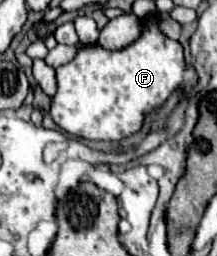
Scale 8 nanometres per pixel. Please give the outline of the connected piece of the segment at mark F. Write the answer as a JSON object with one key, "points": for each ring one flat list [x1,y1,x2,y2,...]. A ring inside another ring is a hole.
{"points":[[154,16,148,18,144,34,132,46,116,52,104,50,102,46,84,46,72,62,56,68,56,76,58,92,52,100,50,116,64,132,86,140,120,140,138,132,146,112,152,112,162,106,174,90,182,88,182,92,188,94,188,90,196,84,194,68,184,64,182,46,160,32,158,20]]}

